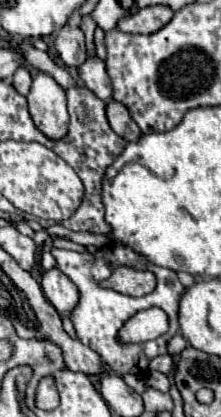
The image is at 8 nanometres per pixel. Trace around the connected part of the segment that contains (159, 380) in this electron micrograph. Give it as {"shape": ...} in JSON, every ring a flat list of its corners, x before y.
{"shape":[[149,372,147,378,145,378,145,384,155,388,155,390,161,390,161,392,169,392,169,386,171,386,171,380,161,374,161,372]]}

